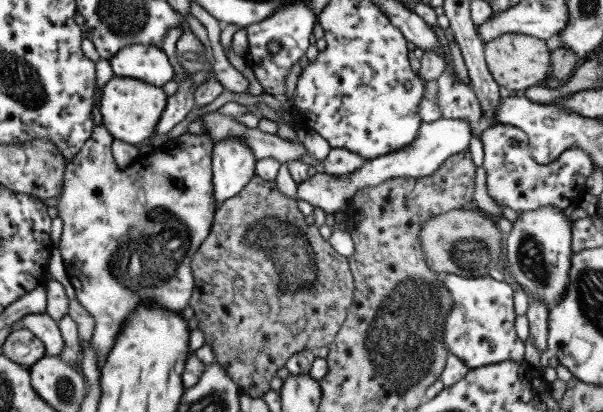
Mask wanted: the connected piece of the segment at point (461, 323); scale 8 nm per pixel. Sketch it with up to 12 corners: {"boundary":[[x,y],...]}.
{"boundary":[[445,274],[445,349],[467,367],[524,362],[512,287]]}

